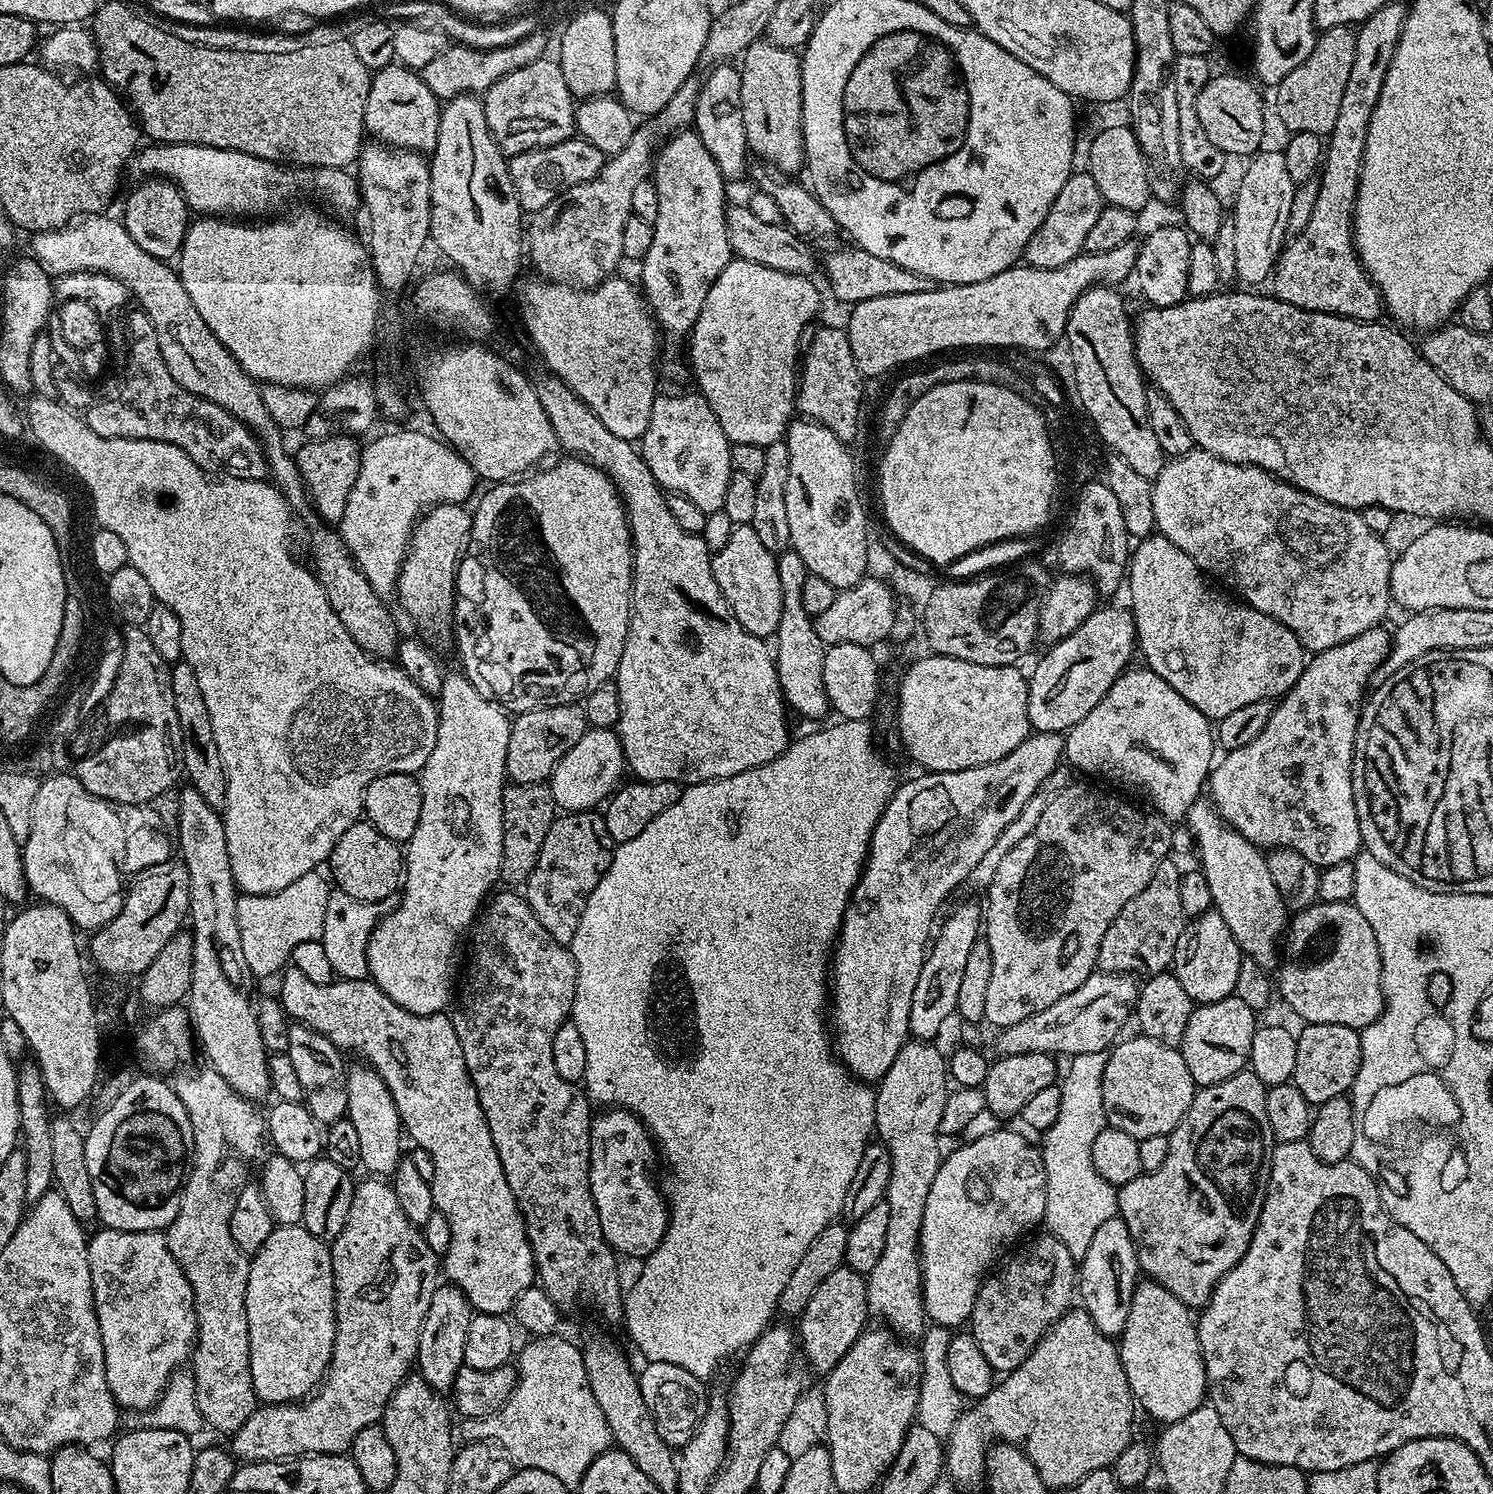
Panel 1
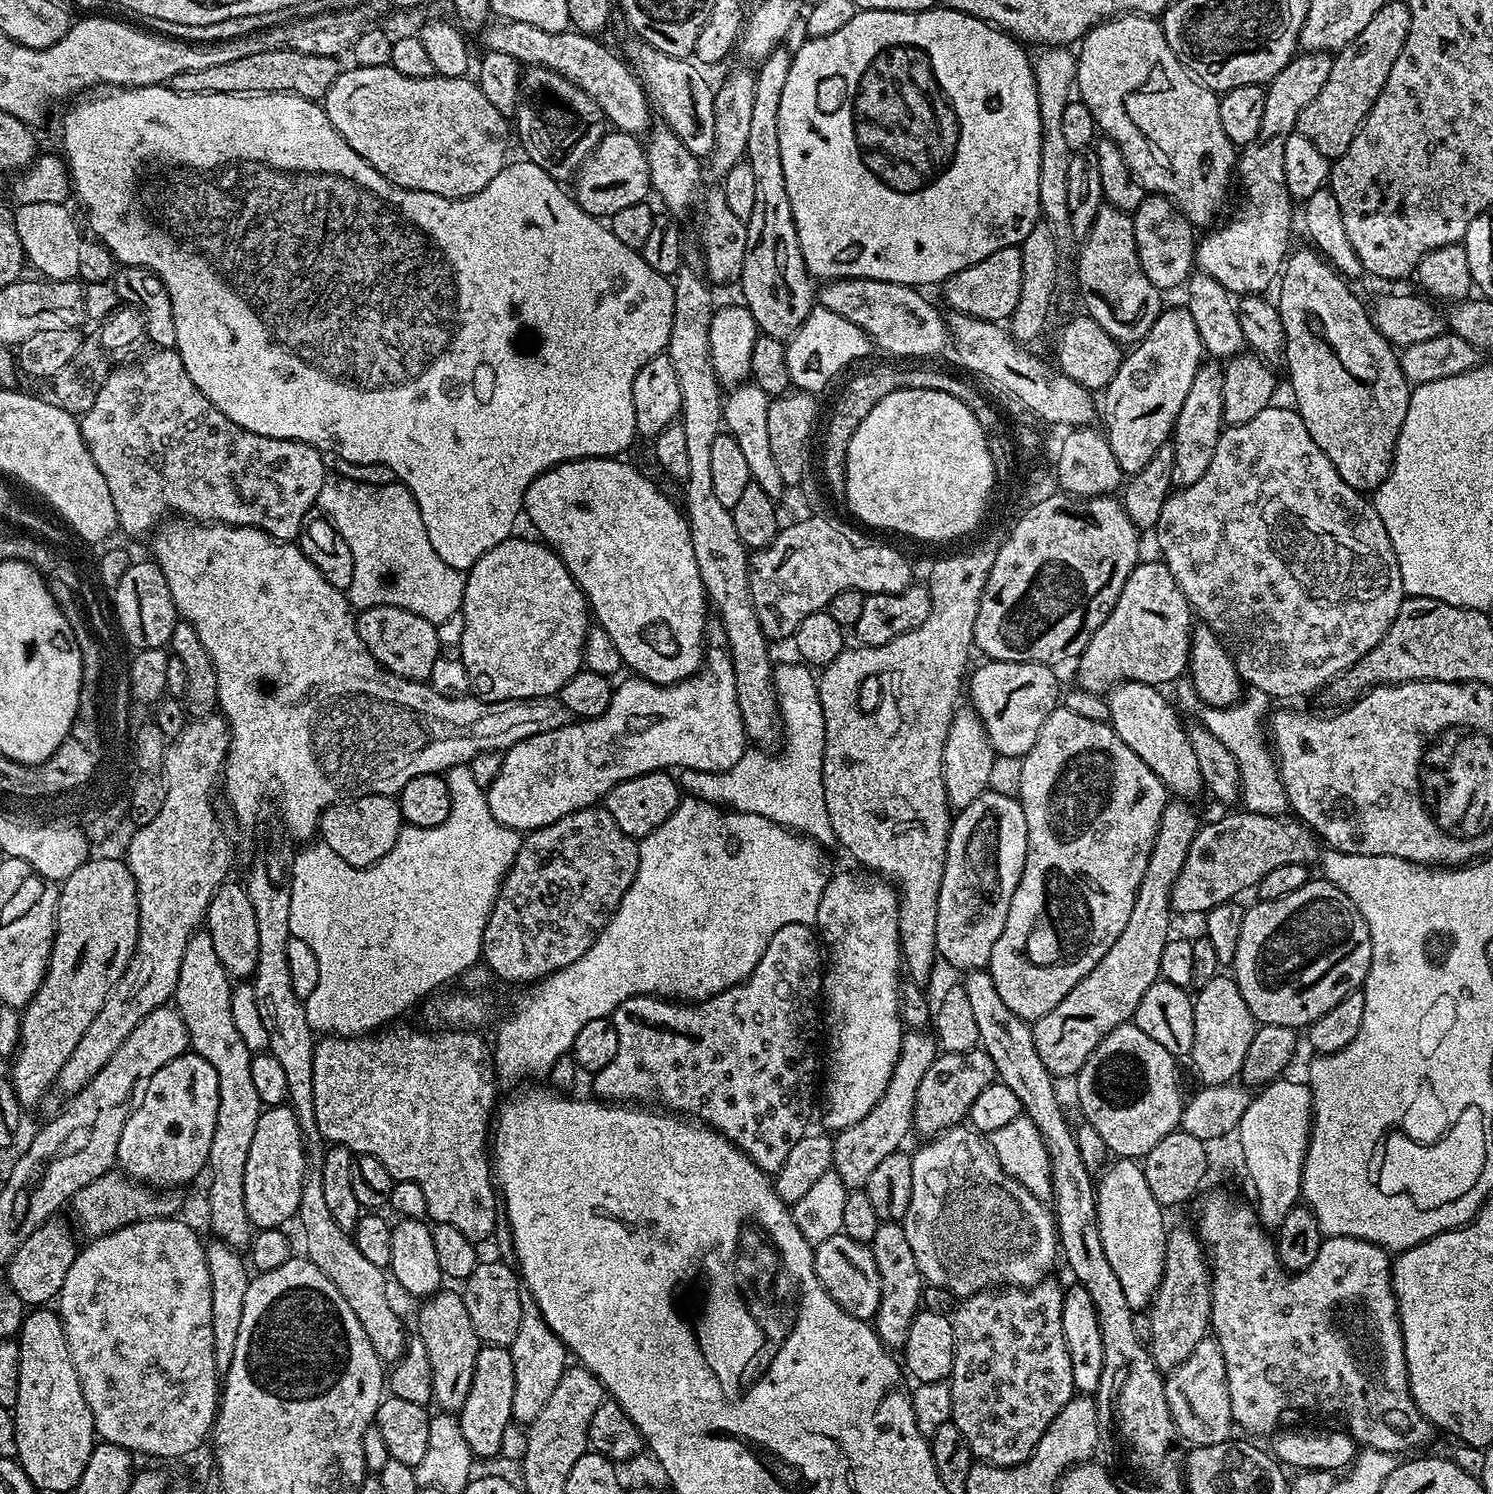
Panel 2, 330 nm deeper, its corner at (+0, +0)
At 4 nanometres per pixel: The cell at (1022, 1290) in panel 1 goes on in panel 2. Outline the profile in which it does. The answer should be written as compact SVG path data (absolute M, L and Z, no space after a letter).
M1045 1278L1038 1284L1031 1286L1008 1286L1003 1290L985 1290L975 1292L973 1296L963 1297L956 1308L956 1313L951 1313L952 1329L954 1330L954 1366L948 1388L950 1399L953 1403L951 1424L962 1430L962 1438L970 1446L973 1457L977 1461L987 1462L994 1466L1009 1468L1015 1464L1024 1464L1032 1457L1032 1451L1038 1446L1042 1434L1058 1418L1058 1414L1070 1402L1076 1387L1074 1386L1074 1370L1070 1366L1070 1354L1066 1348L1066 1334L1062 1334L1062 1302L1064 1301L1064 1288L1053 1278Z

